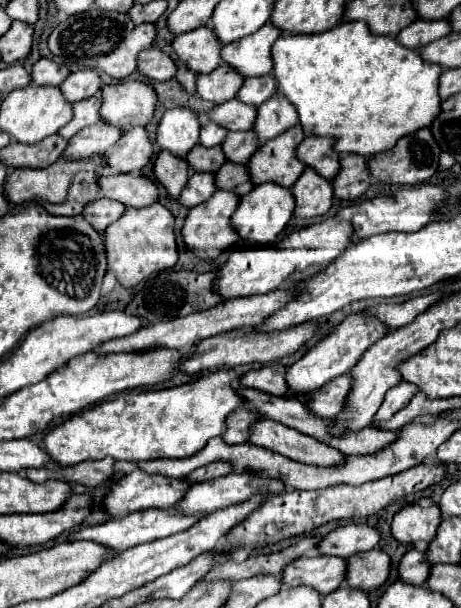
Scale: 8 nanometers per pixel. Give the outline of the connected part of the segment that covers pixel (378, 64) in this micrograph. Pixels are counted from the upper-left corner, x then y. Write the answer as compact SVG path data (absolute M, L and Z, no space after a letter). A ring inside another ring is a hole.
M347 21L315 35L279 37L271 47L271 59L277 89L297 109L305 135L333 137L337 153L359 153L371 157L389 151L401 137L429 127L439 115L441 99L437 95L437 85L443 69L423 61L415 49L407 49L391 37L371 35L363 21Z

